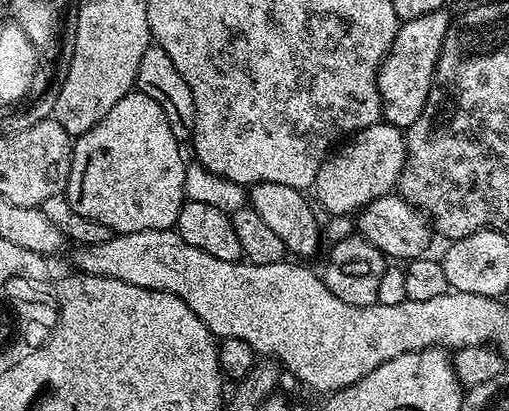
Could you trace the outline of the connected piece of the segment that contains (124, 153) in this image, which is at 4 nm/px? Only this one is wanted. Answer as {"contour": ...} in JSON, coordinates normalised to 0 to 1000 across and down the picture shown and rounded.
{"contour":[[[257,219],[250,234],[236,238],[189,307],[181,307],[163,331],[143,343],[141,404],[134,423],[126,474],[165,530],[204,540],[218,567],[281,564],[283,560],[340,557],[350,540],[350,523],[365,487],[365,414],[369,389],[358,382],[360,353],[338,326],[322,268],[299,248],[291,229]]]}

